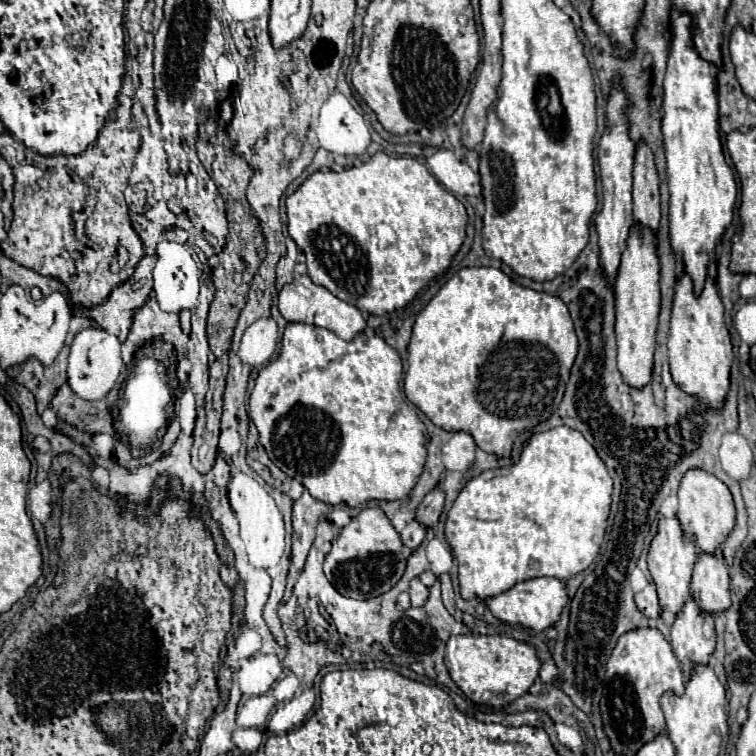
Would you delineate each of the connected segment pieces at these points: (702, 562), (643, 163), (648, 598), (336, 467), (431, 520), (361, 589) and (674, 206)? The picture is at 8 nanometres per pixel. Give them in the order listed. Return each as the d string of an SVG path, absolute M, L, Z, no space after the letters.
M700 552L692 574L692 596L706 612L720 612L730 606L728 564L720 552Z
M646 140L638 142L634 162L634 222L650 226L654 232L660 222L660 192L654 154Z
M650 582L642 592L636 594L636 604L638 604L638 608L640 608L646 616L650 616L650 618L656 618L656 616L662 612L654 582Z
M296 276L292 284L286 284L278 292L278 308L280 308L280 314L286 318L286 322L300 322L300 324L288 324L286 326L286 330L282 334L282 344L280 344L278 356L274 360L270 360L258 372L254 390L250 394L250 418L260 432L260 442L266 448L266 454L286 476L302 478L304 488L308 488L310 494L316 500L322 500L326 504L332 504L332 506L348 504L350 508L358 508L358 506L362 506L370 500L404 500L410 494L410 490L416 486L416 482L418 482L418 478L424 470L424 462L426 462L426 456L428 456L428 450L426 450L428 438L426 438L426 426L422 424L418 414L408 406L407 399L401 389L402 360L400 360L398 352L394 348L390 348L380 336L370 336L368 338L366 334L360 334L366 328L366 320L364 320L362 312L358 308L338 300L326 288L314 284L310 280L310 276Z
M434 488L432 492L426 494L426 498L420 502L416 510L416 522L422 524L424 528L434 528L438 524L438 518L444 508L444 492L440 488Z
M364 508L340 536L332 542L332 550L324 562L324 574L330 584L346 598L368 600L388 592L404 574L406 560L402 556L402 542L398 532L380 508Z
M680 12L680 16L672 20L672 40L664 76L662 134L670 188L670 242L674 252L682 250L684 270L694 280L694 290L700 292L708 274L708 260L714 256L716 242L732 220L738 186L734 172L724 160L718 134L716 66L698 54L692 36L692 16Z

